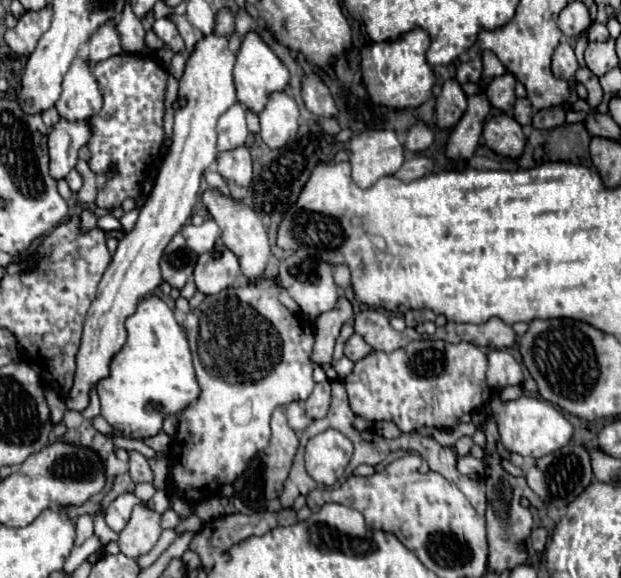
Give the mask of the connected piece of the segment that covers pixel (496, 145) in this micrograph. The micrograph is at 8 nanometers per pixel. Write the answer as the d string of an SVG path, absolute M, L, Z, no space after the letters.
M495 114L489 118L483 128L483 138L491 150L509 158L521 156L525 148L525 134L521 124L507 114Z

